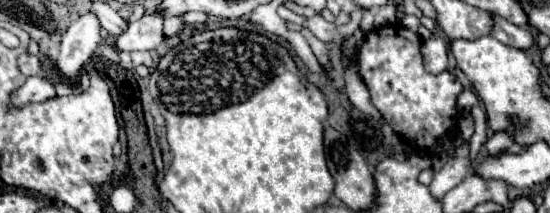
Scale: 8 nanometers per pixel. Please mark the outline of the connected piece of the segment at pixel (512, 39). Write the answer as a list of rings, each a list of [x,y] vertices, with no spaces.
[[[494,16],[492,36],[498,38],[502,44],[512,46],[512,48],[520,48],[520,50],[528,50],[528,48],[534,46],[534,38],[528,30],[524,30],[520,26],[514,26],[514,24],[510,24],[508,20],[504,20],[500,16]]]

